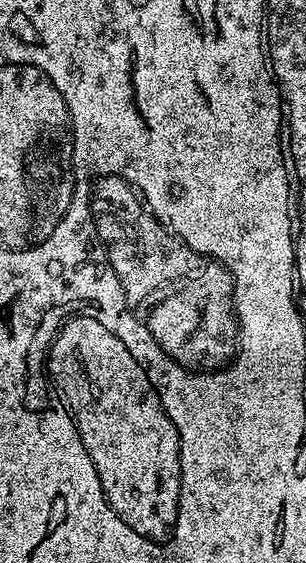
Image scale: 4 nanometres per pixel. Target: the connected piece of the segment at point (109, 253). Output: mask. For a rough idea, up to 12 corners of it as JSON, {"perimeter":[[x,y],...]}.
{"perimeter":[[124,172],[84,204],[124,312],[184,376],[233,372],[232,264]]}

